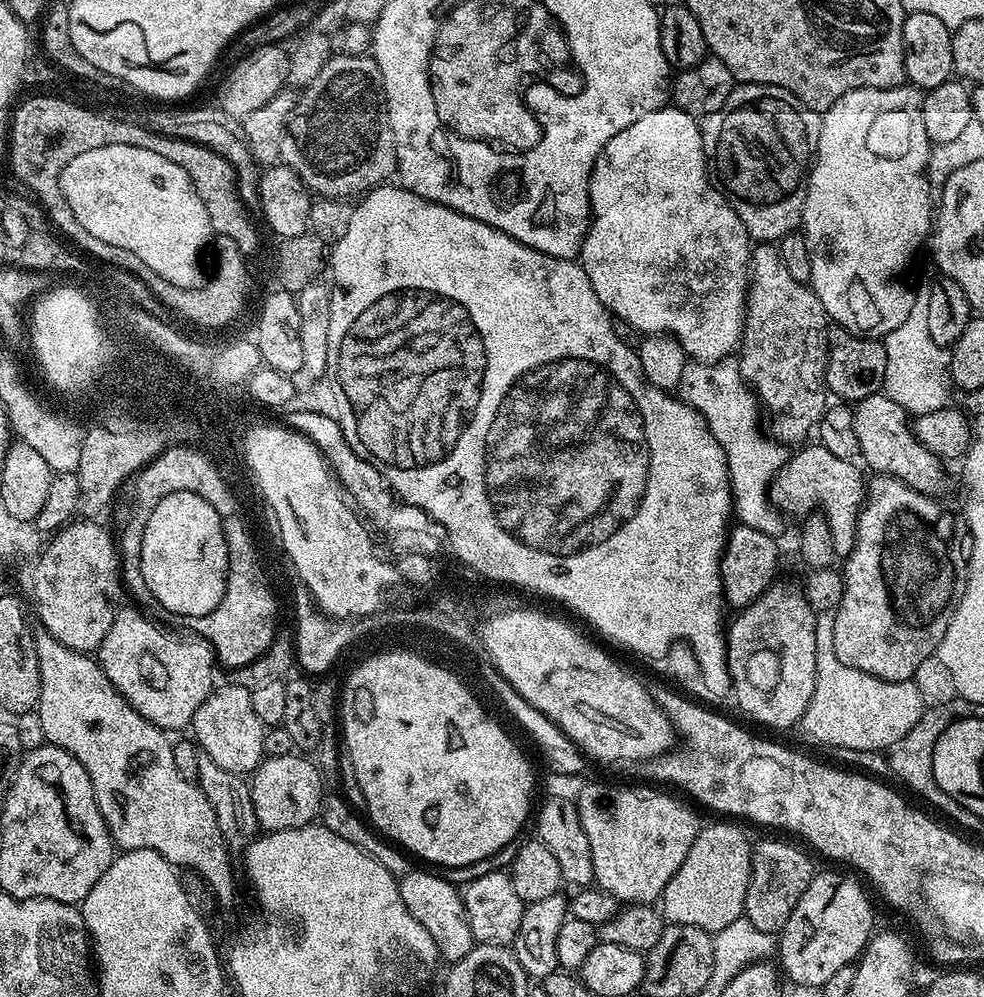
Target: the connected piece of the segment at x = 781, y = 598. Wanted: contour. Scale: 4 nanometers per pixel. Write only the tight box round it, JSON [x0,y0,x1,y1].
[726,583,817,728]

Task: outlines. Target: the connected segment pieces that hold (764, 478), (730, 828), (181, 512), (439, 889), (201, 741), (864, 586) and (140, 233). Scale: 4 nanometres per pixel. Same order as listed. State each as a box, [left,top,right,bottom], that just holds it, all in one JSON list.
[[676,361,790,539],[662,823,753,934],[138,492,228,618],[399,870,477,965],[190,682,264,774],[833,475,968,680],[60,144,214,288]]

